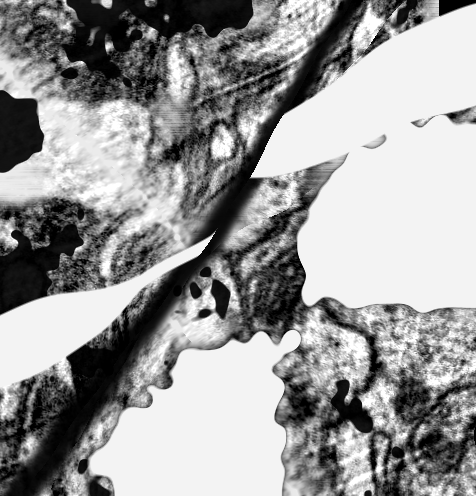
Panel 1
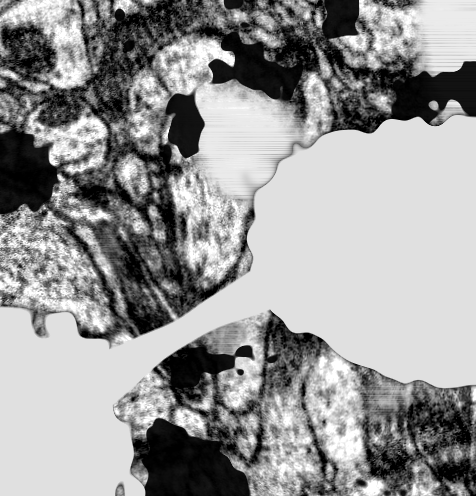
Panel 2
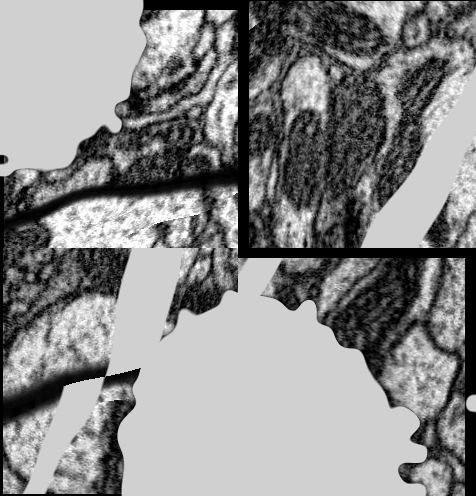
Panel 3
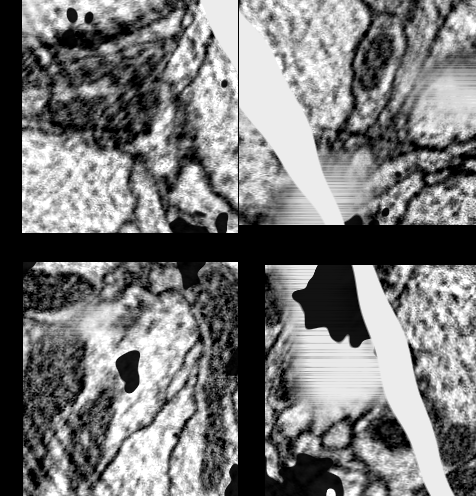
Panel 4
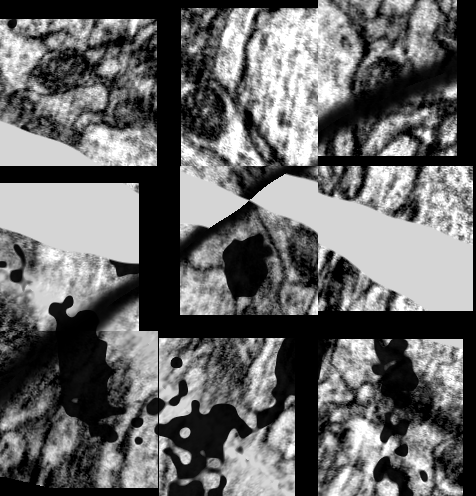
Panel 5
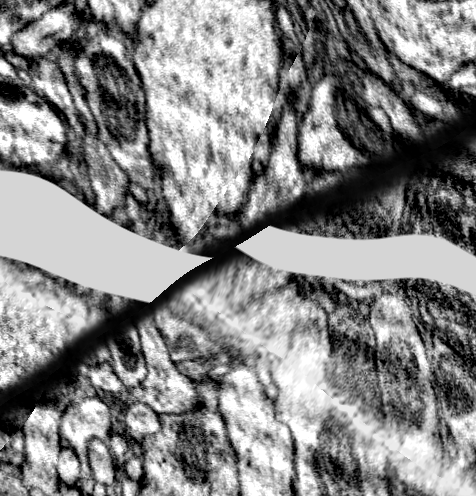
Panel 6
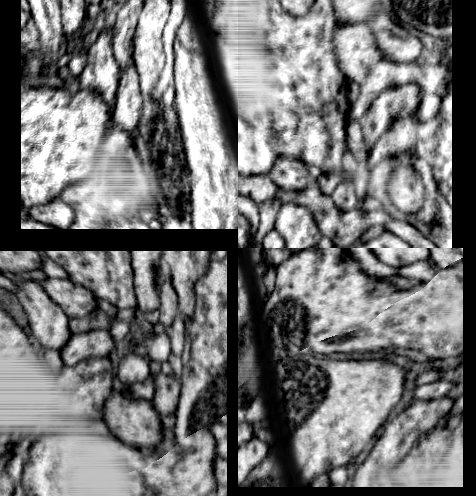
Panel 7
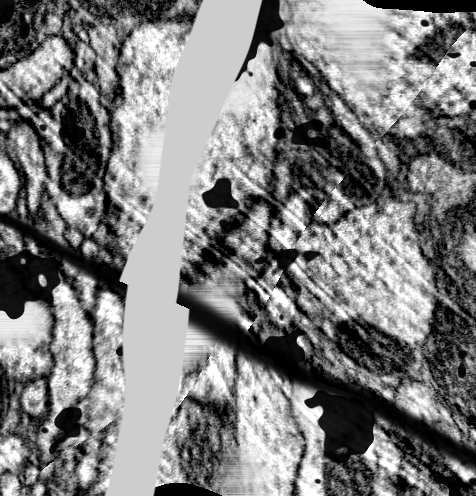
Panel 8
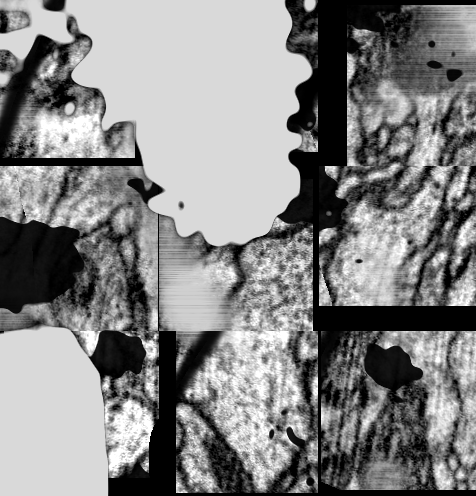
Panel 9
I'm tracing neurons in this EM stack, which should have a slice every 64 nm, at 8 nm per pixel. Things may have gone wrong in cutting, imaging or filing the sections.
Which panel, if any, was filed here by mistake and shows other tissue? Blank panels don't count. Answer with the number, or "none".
7

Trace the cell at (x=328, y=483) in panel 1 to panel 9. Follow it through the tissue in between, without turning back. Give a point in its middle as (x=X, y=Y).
(x=371, y=114)

